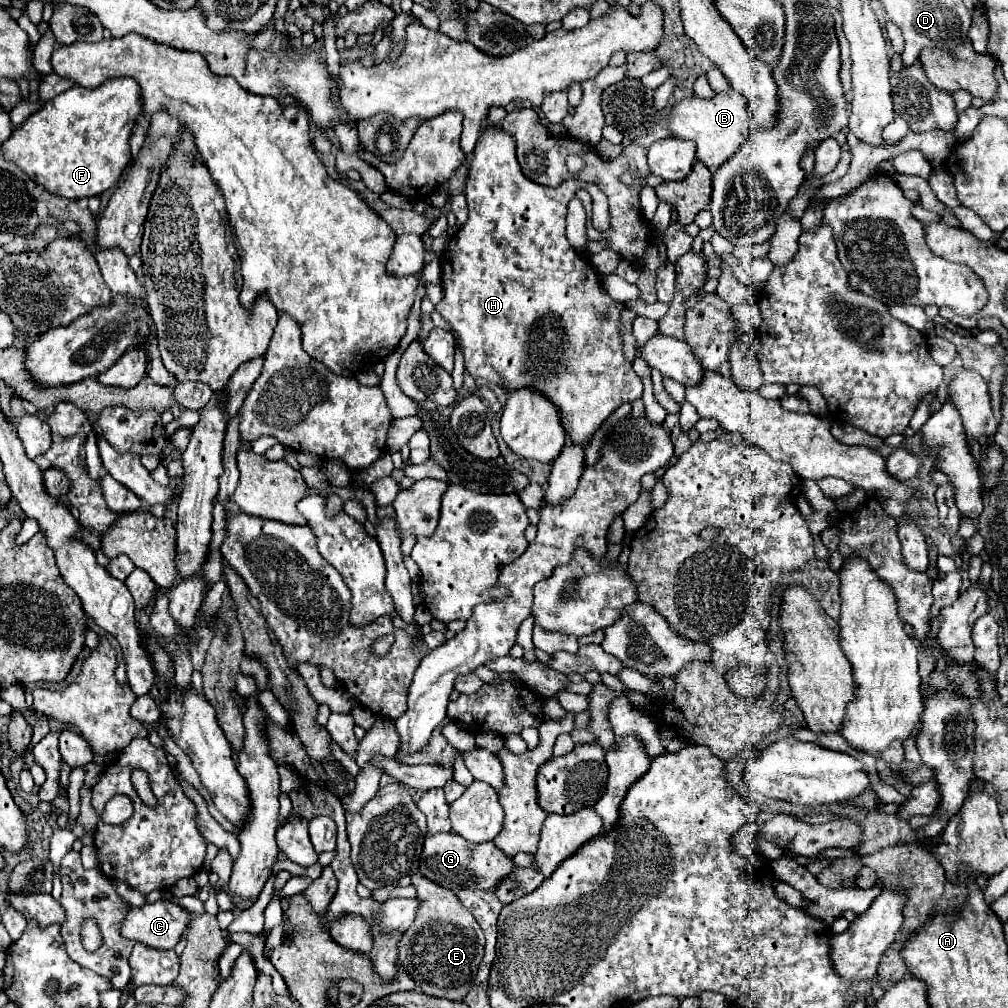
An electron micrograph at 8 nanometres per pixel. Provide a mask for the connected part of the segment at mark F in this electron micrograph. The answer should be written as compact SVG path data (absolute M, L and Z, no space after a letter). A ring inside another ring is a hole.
M115 78L103 82L95 90L71 86L67 92L45 102L35 114L31 114L21 128L17 128L9 140L3 142L3 156L17 162L35 182L41 182L45 190L65 198L91 198L113 188L131 160L129 138L133 134L137 118L143 114L141 86L133 78Z

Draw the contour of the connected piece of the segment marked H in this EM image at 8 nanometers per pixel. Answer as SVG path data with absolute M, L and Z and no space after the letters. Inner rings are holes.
M483 128L467 176L465 196L469 218L453 234L439 258L443 300L435 306L457 334L465 370L475 380L487 384L499 384L501 380L509 392L529 388L547 396L547 400L557 406L567 436L579 446L587 446L593 432L597 432L621 404L633 402L643 394L643 382L623 354L621 312L625 304L603 292L597 268L579 256L565 238L567 204L579 189L587 190L593 198L593 226L597 230L609 228L607 196L595 186L589 188L587 183L575 179L566 180L557 188L531 182L517 164L515 140L503 130Z

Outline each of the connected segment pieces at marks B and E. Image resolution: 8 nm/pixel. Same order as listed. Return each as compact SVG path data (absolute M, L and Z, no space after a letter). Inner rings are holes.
M731 90L729 94L717 94L711 100L693 96L677 102L669 118L669 130L677 138L695 142L697 160L701 160L711 172L715 172L723 162L727 162L727 158L735 154L735 150L739 150L739 146L743 146L743 142L747 142L753 130L753 118L747 110L745 98L739 92Z
M415 874L411 882L417 888L421 906L413 926L399 942L399 964L417 982L417 990L423 994L461 1002L477 978L485 950L483 930L475 916L459 902L455 892L427 880L421 874Z

